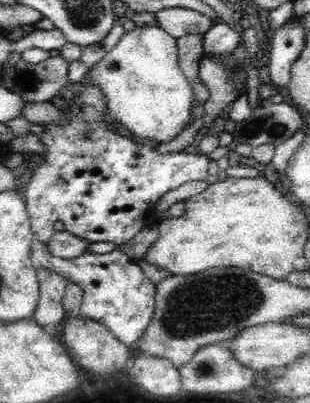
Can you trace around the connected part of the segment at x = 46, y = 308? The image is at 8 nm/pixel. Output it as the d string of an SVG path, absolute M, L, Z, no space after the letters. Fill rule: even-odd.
M41 267L37 268L37 276L40 284L40 297L32 319L52 332L67 315L62 297L64 297L68 281L61 275Z

